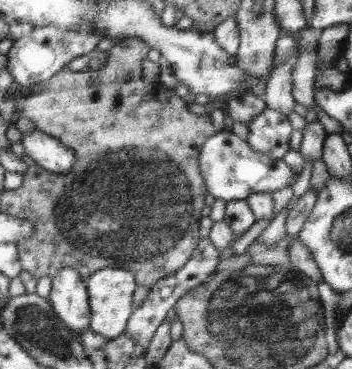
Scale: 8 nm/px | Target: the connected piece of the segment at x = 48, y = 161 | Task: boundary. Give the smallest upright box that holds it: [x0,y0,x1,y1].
[21,129,75,173]

